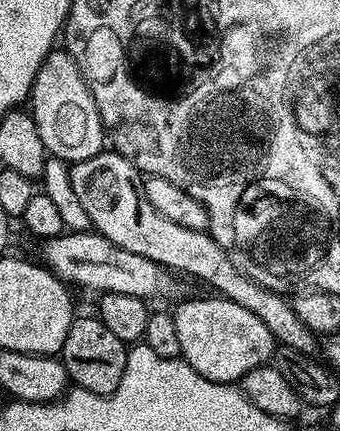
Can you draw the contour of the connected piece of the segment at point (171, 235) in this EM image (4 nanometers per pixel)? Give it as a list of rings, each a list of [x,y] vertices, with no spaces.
[[[106,148],[91,160],[79,160],[69,166],[71,185],[76,198],[83,204],[84,211],[90,216],[92,229],[102,234],[111,244],[135,252],[135,256],[147,256],[166,266],[170,272],[186,276],[190,274],[210,286],[222,298],[229,298],[235,304],[255,312],[263,324],[273,334],[274,343],[312,355],[319,341],[318,335],[299,320],[293,311],[293,303],[286,295],[276,294],[263,284],[255,284],[231,260],[231,256],[213,239],[213,235],[203,230],[183,228],[167,220],[145,199],[139,171],[122,154]]]

